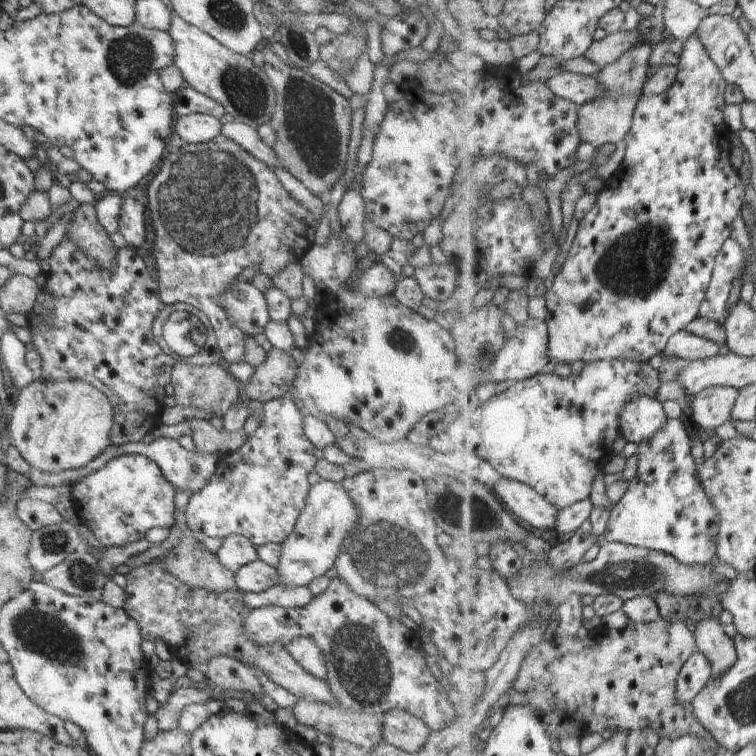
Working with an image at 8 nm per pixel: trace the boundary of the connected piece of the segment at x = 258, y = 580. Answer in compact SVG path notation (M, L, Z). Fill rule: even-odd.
M254 560L234 573L238 590L244 593L260 593L272 588L278 582L278 572L260 560Z

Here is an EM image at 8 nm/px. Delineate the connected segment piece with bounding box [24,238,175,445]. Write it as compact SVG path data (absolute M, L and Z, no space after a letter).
M62 238L60 244L54 246L50 258L46 260L45 274L47 276L46 285L40 290L36 298L36 304L32 306L32 310L28 312L28 324L24 326L28 328L31 333L31 340L29 347L40 354L40 362L42 362L42 370L38 374L40 380L44 382L58 382L66 380L80 380L88 386L98 390L104 394L112 406L114 412L114 426L110 430L110 442L113 445L121 445L125 443L138 443L144 440L145 436L151 434L154 429L161 423L161 414L164 410L164 398L166 395L166 388L170 384L171 371L174 367L175 360L168 355L166 351L162 350L162 345L159 345L152 334L152 324L156 318L156 314L160 312L163 304L159 300L158 284L156 284L153 272L146 267L143 258L137 256L137 250L130 247L129 249L118 249L118 256L116 256L116 272L114 270L100 270L96 264L92 264L90 258L86 258L82 254L82 250L68 238Z

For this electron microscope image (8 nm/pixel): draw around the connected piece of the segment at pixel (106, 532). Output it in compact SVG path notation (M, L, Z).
M139 453L113 458L105 466L82 478L72 487L72 500L81 525L87 526L101 546L128 546L130 542L146 539L148 530L155 527L172 528L175 525L176 488L164 477L154 460Z

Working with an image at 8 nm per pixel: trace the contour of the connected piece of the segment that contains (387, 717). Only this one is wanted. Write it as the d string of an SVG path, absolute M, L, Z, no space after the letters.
M394 708L381 715L380 744L392 745L406 754L414 755L424 746L430 734L426 724L406 710Z

